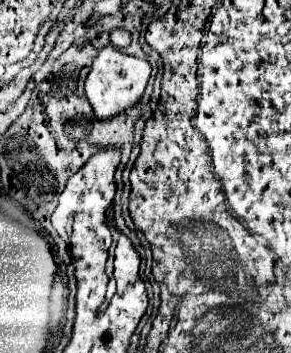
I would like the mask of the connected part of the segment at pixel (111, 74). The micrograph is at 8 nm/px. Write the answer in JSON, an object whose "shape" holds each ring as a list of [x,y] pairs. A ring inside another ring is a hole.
{"shape":[[[112,46],[104,48],[94,58],[90,74],[86,76],[86,96],[94,108],[96,118],[108,120],[108,118],[114,118],[116,114],[120,114],[124,110],[134,108],[146,90],[146,84],[150,80],[150,72],[152,72],[152,66],[148,60],[128,56],[128,54],[112,48]]]}

